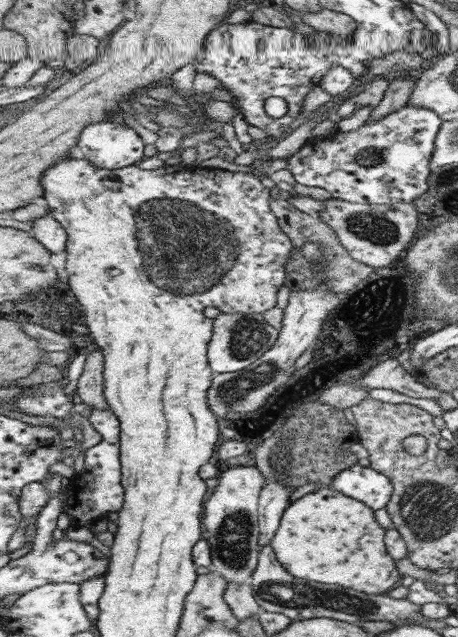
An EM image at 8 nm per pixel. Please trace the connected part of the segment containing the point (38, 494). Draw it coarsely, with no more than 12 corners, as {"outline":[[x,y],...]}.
{"outline":[[42,481],[22,488],[21,513],[29,520],[26,546],[34,552],[37,520],[48,504],[48,488]]}

